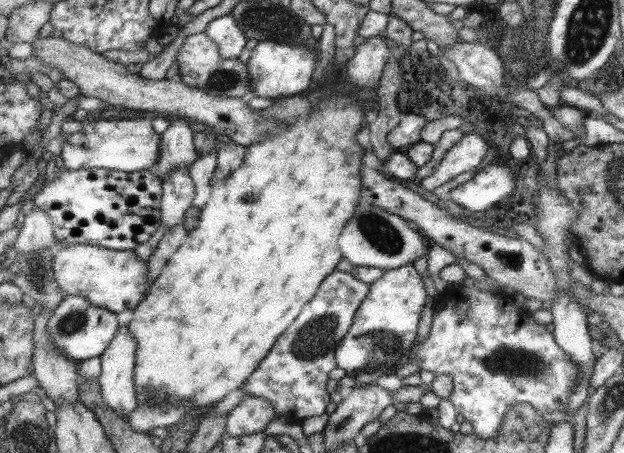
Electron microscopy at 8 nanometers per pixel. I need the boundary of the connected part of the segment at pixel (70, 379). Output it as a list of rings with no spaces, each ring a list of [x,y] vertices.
[[[41,310],[33,322],[33,374],[48,400],[79,402],[77,362],[64,357],[48,340],[46,323],[52,312]]]

